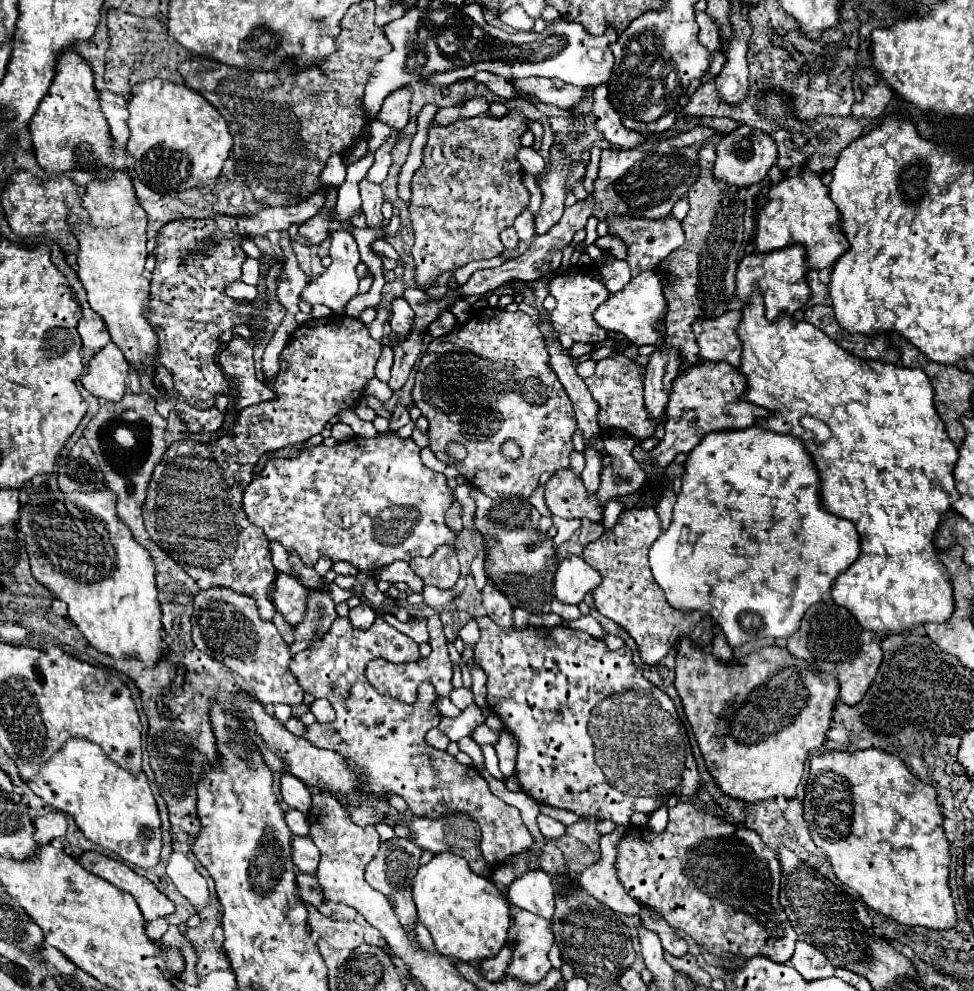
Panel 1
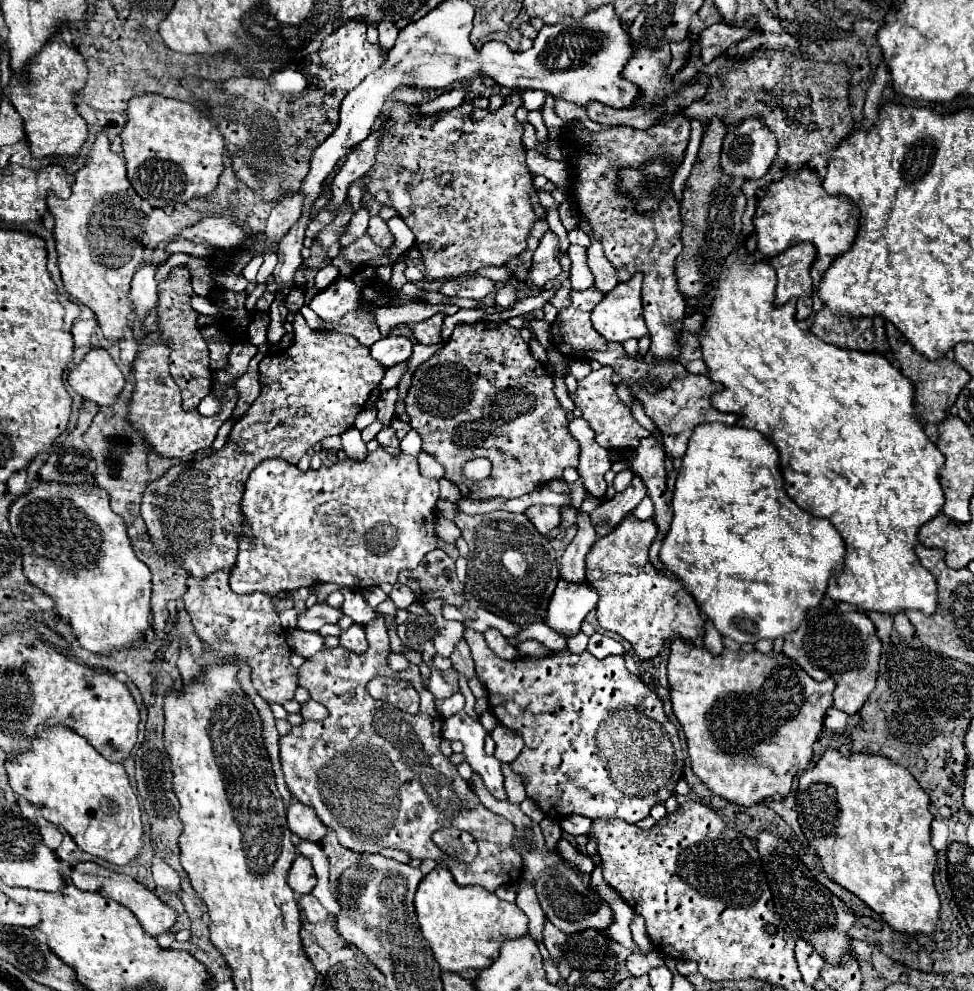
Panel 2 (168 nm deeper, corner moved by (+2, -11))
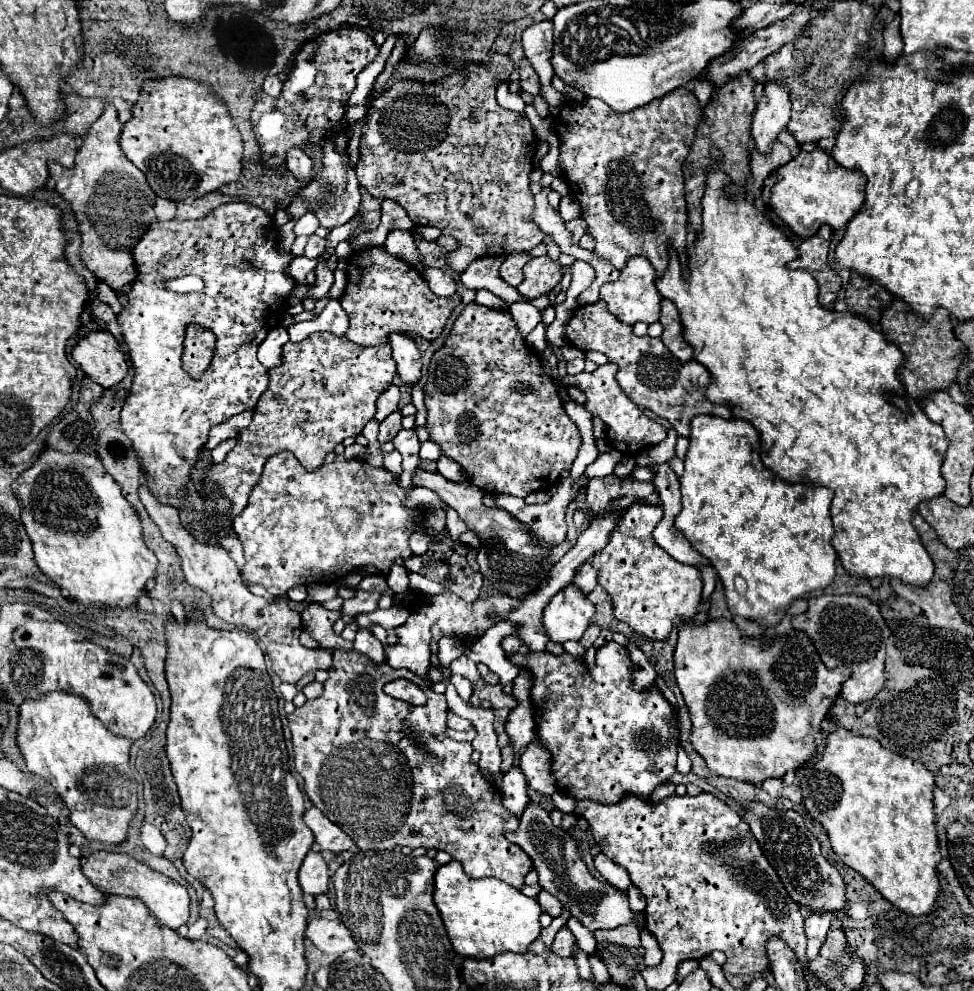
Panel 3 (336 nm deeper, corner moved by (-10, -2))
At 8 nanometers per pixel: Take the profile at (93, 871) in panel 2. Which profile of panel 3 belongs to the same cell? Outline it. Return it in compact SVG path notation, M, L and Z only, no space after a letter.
M94 851L84 867L84 875L104 893L104 895L126 895L138 897L146 903L146 907L158 917L158 921L168 929L178 929L190 917L190 897L186 887L172 881L170 877L152 871L148 865L136 861L126 853L108 853L108 851Z

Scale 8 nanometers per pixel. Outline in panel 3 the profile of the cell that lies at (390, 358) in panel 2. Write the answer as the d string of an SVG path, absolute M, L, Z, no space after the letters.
M400 333L390 335L390 345L392 345L392 357L396 361L396 373L402 379L402 383L406 385L418 383L422 377L418 345Z

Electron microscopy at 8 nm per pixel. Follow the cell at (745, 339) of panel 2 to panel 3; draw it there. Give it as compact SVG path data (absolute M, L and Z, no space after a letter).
M716 147L710 149L706 191L704 191L704 197L702 197L702 231L696 237L696 241L692 243L692 255L690 255L690 249L686 251L688 253L688 261L686 261L688 277L682 275L680 257L672 249L668 269L664 271L664 275L660 279L656 279L656 287L658 287L660 295L664 299L670 299L678 307L682 327L684 327L684 339L694 349L694 359L698 363L702 363L710 373L710 385L706 389L706 397L712 403L730 407L734 417L746 419L756 427L756 431L760 433L762 463L770 471L774 471L780 479L786 479L786 481L792 481L792 483L824 485L824 487L834 491L834 501L830 505L830 515L832 515L836 533L834 533L832 545L838 551L840 561L842 561L842 565L848 573L864 577L864 579L872 579L872 577L894 579L896 577L896 579L900 579L908 585L922 587L924 583L928 583L932 579L934 563L932 563L930 555L926 553L916 529L912 527L912 511L918 507L920 501L926 501L926 499L932 499L932 497L938 497L938 495L944 493L944 479L940 475L940 467L942 467L942 461L944 461L944 455L946 455L946 449L948 449L948 439L944 437L942 427L932 423L914 399L908 399L908 393L904 391L904 385L898 379L898 369L904 361L902 351L896 349L894 343L888 343L886 337L880 331L876 331L866 319L862 319L858 315L850 315L850 313L828 311L820 305L816 279L804 269L792 271L792 269L786 267L788 261L798 257L798 249L792 243L792 239L780 227L776 227L764 213L760 213L754 205L750 205L746 201L744 193L738 193L732 199L732 195L728 191L724 191L732 181L722 171L720 161L722 161L722 153Z

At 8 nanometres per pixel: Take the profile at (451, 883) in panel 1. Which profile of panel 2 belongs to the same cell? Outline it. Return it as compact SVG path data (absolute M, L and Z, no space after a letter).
M434 868L422 878L414 906L418 924L436 962L448 972L484 970L492 966L500 954L500 944L506 938L520 938L528 934L528 918L516 904L504 902L494 892L480 886L458 886L448 868Z

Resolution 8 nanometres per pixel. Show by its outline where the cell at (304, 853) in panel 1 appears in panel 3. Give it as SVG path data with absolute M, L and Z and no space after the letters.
M310 851L300 867L300 873L298 873L298 881L300 881L302 891L310 893L314 897L320 893L326 893L328 879L330 879L330 869L328 869L326 861L322 859L320 853Z

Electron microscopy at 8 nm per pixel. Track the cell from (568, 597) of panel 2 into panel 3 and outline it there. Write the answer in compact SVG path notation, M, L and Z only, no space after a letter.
M568 585L550 599L548 607L544 607L542 627L548 639L554 643L562 645L566 641L580 641L592 615L594 605L588 601L588 597L574 585Z

